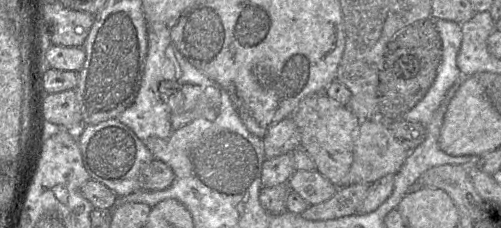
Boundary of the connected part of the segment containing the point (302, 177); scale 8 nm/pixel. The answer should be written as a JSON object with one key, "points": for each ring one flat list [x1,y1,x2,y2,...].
{"points":[[296,170,287,184,291,191,298,193,309,205,329,200,338,190,317,170]]}

